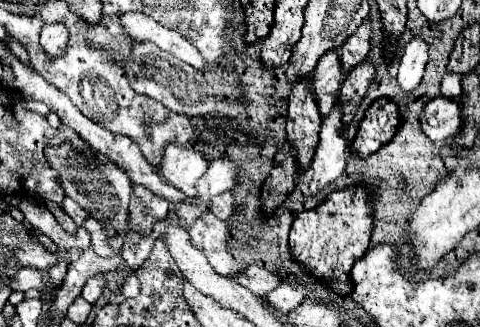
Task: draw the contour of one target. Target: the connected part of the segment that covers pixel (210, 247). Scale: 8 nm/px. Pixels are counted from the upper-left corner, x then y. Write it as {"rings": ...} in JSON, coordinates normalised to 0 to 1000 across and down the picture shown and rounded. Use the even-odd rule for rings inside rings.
{"rings":[[[425,648],[404,679],[404,691],[396,697],[400,746],[433,789],[438,813],[463,844],[479,844],[483,832],[513,820],[508,801],[496,801],[479,783],[475,740],[471,740],[471,709],[475,709],[471,679],[454,673],[438,648]]]}

